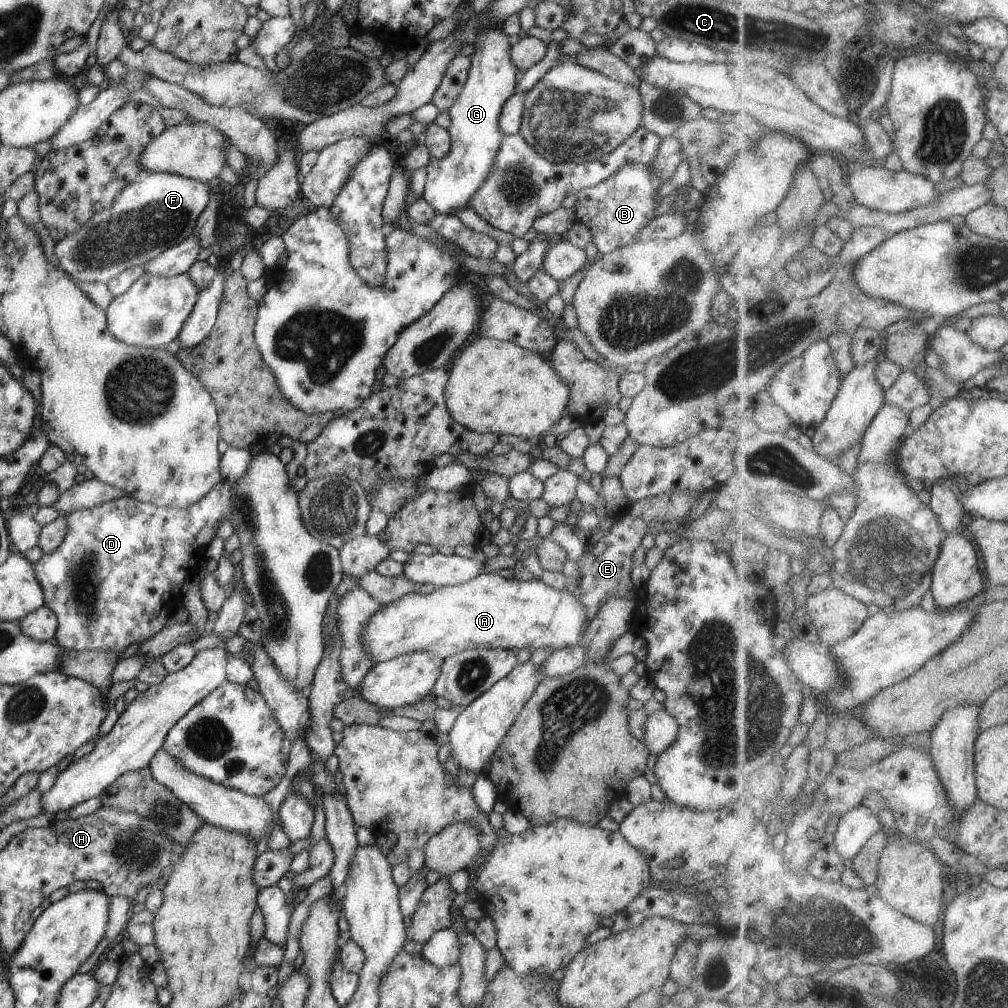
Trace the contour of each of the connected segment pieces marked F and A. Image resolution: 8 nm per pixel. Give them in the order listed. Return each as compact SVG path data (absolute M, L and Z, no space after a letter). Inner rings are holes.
M149 173L126 186L114 206L100 210L78 232L55 243L59 267L76 282L107 284L120 272L152 260L192 235L210 194L204 182L174 173Z
M498 572L482 573L460 585L436 587L432 594L424 596L418 592L406 594L396 602L386 604L370 618L368 626L364 626L362 646L366 648L368 658L372 658L376 663L414 652L428 652L446 659L477 647L517 651L527 648L531 653L539 648L549 648L555 652L562 648L578 646L589 622L582 602L576 594L570 594L570 590L557 590L537 579L522 582L516 578L502 578Z

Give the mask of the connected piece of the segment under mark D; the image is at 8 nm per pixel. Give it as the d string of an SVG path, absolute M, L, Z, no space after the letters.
M226 480L220 481L212 490L209 490L198 502L183 509L170 507L157 507L150 503L143 503L132 498L130 495L105 502L100 506L93 506L89 509L72 511L65 517L67 525L66 537L62 544L50 552L43 554L40 560L34 564L34 573L42 591L44 592L44 605L48 606L57 617L57 628L54 634L56 642L65 650L82 651L94 650L101 652L123 652L132 644L142 645L146 640L153 638L158 632L161 632L168 624L175 607L182 605L182 584L196 575L196 570L201 563L207 563L206 549L209 543L216 538L216 528L224 519L228 519L232 508L233 490L230 483Z

